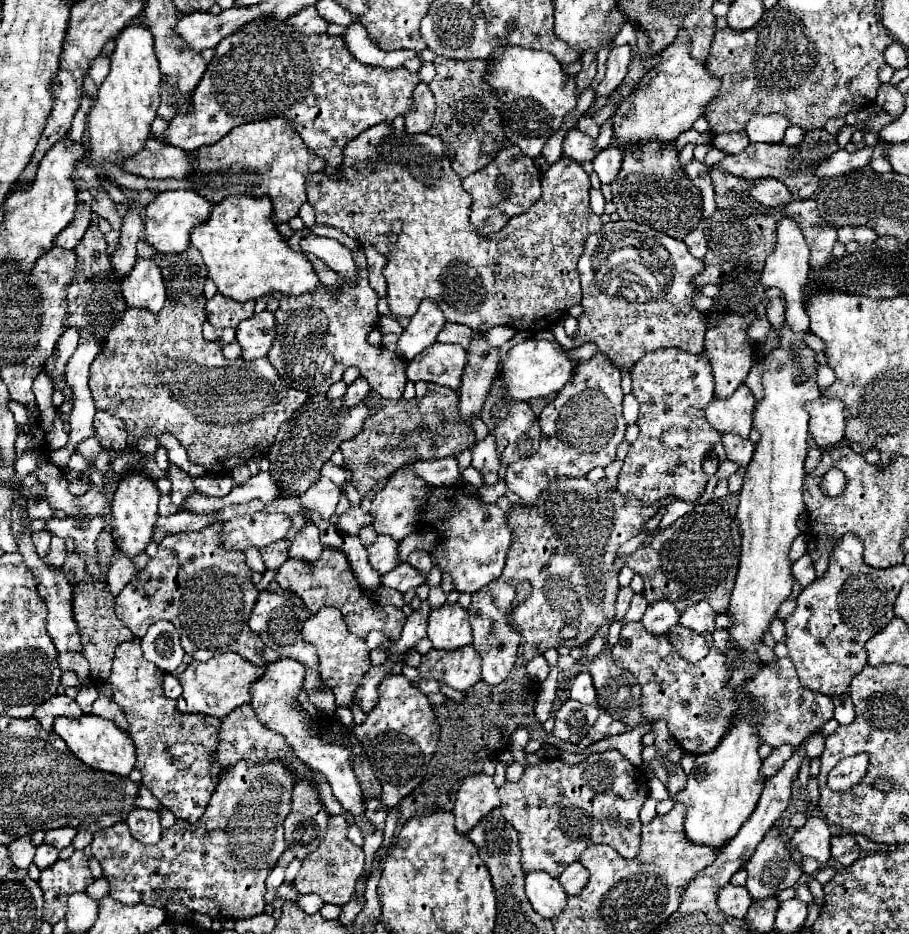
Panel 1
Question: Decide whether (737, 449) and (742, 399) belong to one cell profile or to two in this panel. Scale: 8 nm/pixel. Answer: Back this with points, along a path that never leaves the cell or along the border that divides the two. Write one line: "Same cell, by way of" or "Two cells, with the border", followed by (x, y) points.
Two cells, with the border (722, 435), (730, 433), (730, 435), (739, 435), (742, 436), (744, 439), (749, 439)

